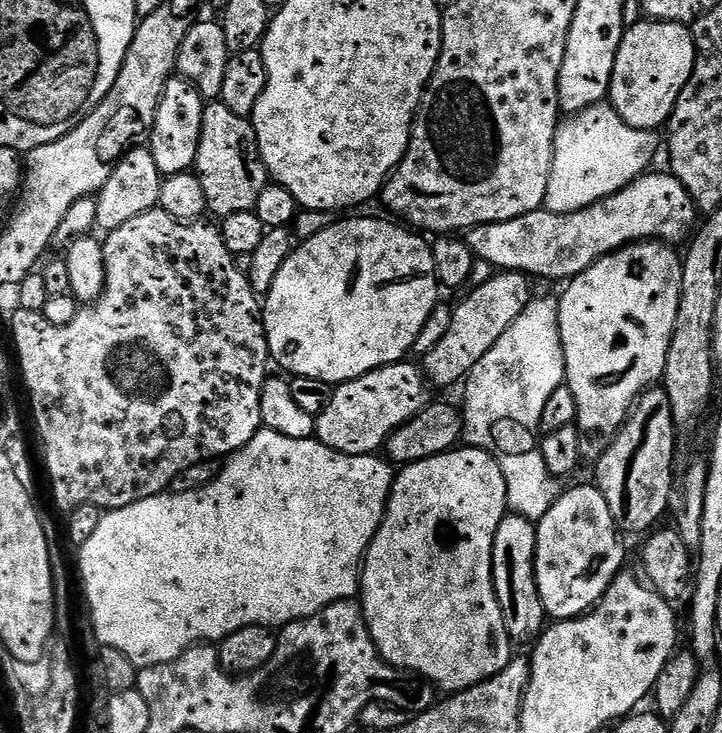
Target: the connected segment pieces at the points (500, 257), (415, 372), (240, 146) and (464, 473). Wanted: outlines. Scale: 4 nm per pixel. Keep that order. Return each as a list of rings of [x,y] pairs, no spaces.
[[[664,170],[663,172],[654,171],[637,176],[632,183],[625,185],[619,192],[606,196],[596,201],[595,204],[590,204],[588,208],[579,209],[576,212],[554,213],[547,210],[527,212],[518,218],[510,218],[506,222],[479,224],[476,228],[469,228],[466,232],[469,249],[481,265],[482,263],[493,264],[493,269],[523,273],[528,278],[541,276],[544,280],[567,282],[588,269],[593,260],[600,260],[628,244],[676,242],[672,240],[684,239],[687,241],[690,236],[688,231],[693,227],[692,232],[698,224],[696,203],[676,176]]]
[[[406,363],[383,365],[335,385],[324,403],[324,409],[315,416],[315,439],[328,448],[351,456],[379,453],[392,431],[414,419],[430,400],[430,388],[423,371],[417,365],[415,368]]]
[[[217,102],[217,104],[205,103],[194,171],[198,182],[202,182],[202,190],[208,199],[209,209],[215,210],[217,208],[220,214],[243,212],[255,205],[257,193],[254,188],[252,192],[252,176],[248,173],[248,152],[244,149],[244,139],[247,136],[249,139],[250,124],[245,117],[234,114],[234,110],[230,110],[228,105],[223,102]]]
[[[457,446],[450,452],[443,452],[413,464],[405,464],[395,473],[392,492],[388,495],[388,507],[384,510],[384,521],[381,522],[374,539],[369,542],[368,551],[364,553],[358,603],[361,612],[364,613],[364,623],[368,626],[368,633],[372,636],[372,645],[376,647],[380,657],[393,668],[403,670],[405,673],[417,672],[418,675],[425,676],[430,683],[437,684],[444,694],[465,692],[475,684],[481,684],[491,676],[497,676],[514,659],[514,652],[512,652],[514,644],[504,625],[502,610],[498,606],[498,598],[492,585],[494,534],[496,527],[501,524],[506,515],[504,495],[508,491],[510,491],[510,485],[505,480],[498,462],[484,449]]]

